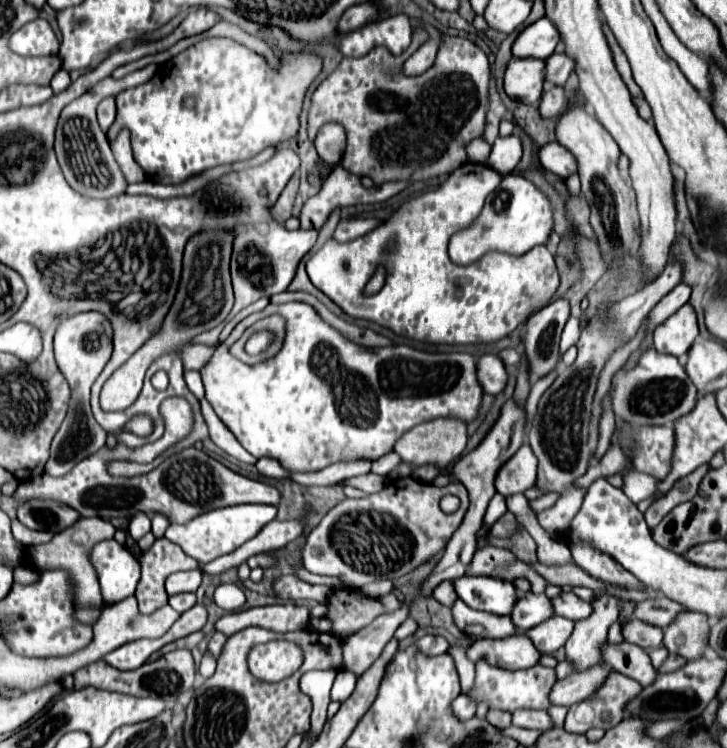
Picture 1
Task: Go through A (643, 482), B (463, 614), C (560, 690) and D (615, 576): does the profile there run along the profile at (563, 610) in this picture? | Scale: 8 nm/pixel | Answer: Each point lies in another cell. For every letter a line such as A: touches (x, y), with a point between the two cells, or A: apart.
A: apart
B: apart
C: apart
D: apart

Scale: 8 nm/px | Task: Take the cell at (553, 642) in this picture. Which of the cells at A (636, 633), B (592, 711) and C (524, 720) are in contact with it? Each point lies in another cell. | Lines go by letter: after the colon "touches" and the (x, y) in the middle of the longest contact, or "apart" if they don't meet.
A: apart
B: apart
C: apart

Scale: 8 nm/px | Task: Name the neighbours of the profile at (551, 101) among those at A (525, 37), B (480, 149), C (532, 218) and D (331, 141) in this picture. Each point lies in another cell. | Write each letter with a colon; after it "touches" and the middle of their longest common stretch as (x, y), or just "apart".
A: apart
B: apart
C: apart
D: apart

